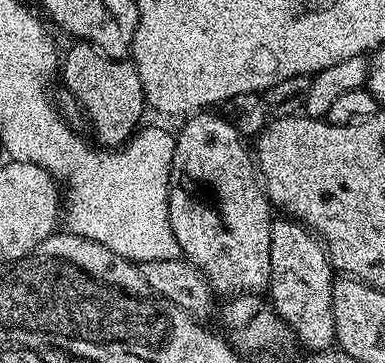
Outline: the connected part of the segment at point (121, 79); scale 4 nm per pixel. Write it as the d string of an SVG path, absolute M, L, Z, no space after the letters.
M74 42L71 45L67 52L65 49L64 59L60 64L61 83L69 92L76 94L76 98L81 102L82 108L86 112L89 127L92 129L92 132L94 128L95 138L103 144L101 147L106 150L118 150L138 131L143 123L142 108L145 109L147 107L147 102L146 95L142 93L140 74L129 59L117 60L116 58L108 58L90 44Z

